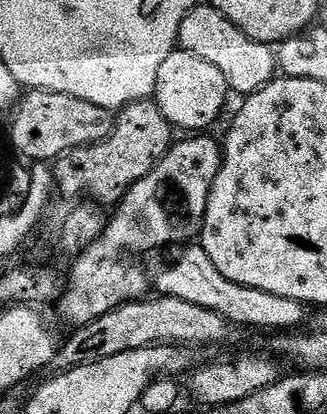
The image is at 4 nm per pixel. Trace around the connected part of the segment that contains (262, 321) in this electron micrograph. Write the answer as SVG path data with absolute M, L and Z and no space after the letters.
M193 243L188 247L182 248L180 250L181 258L178 259L174 265L169 265L165 270L162 271L158 277L155 277L155 289L160 296L163 297L174 297L175 299L184 299L186 303L195 303L195 307L207 307L207 311L215 311L219 315L223 315L223 319L227 319L230 325L234 327L240 327L240 325L246 325L249 329L281 329L277 331L297 331L297 329L306 324L311 316L311 309L306 302L300 301L299 299L287 299L283 295L271 295L271 291L259 291L259 287L243 287L239 283L231 283L231 279L223 279L223 274L219 271L219 267L215 267L215 263L211 263L210 257L207 255L207 251L203 251L200 244Z

